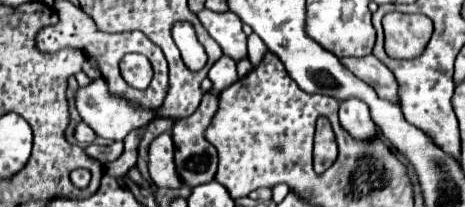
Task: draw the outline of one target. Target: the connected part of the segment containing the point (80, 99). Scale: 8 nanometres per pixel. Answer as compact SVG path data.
M98 79L88 87L80 87L78 95L76 95L76 107L78 107L78 113L84 119L84 123L88 123L96 131L98 137L104 137L110 141L122 141L130 131L146 125L150 119L156 117L154 111L150 111L150 109L140 109L140 107L130 105L126 99L112 97L108 93L108 85L104 79Z

